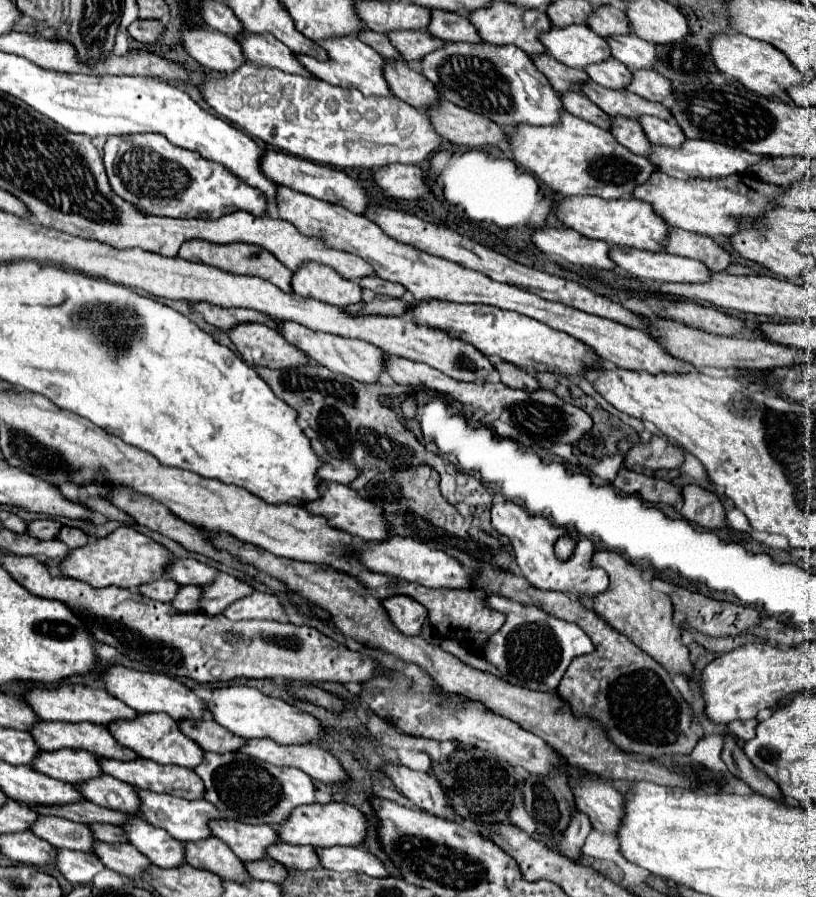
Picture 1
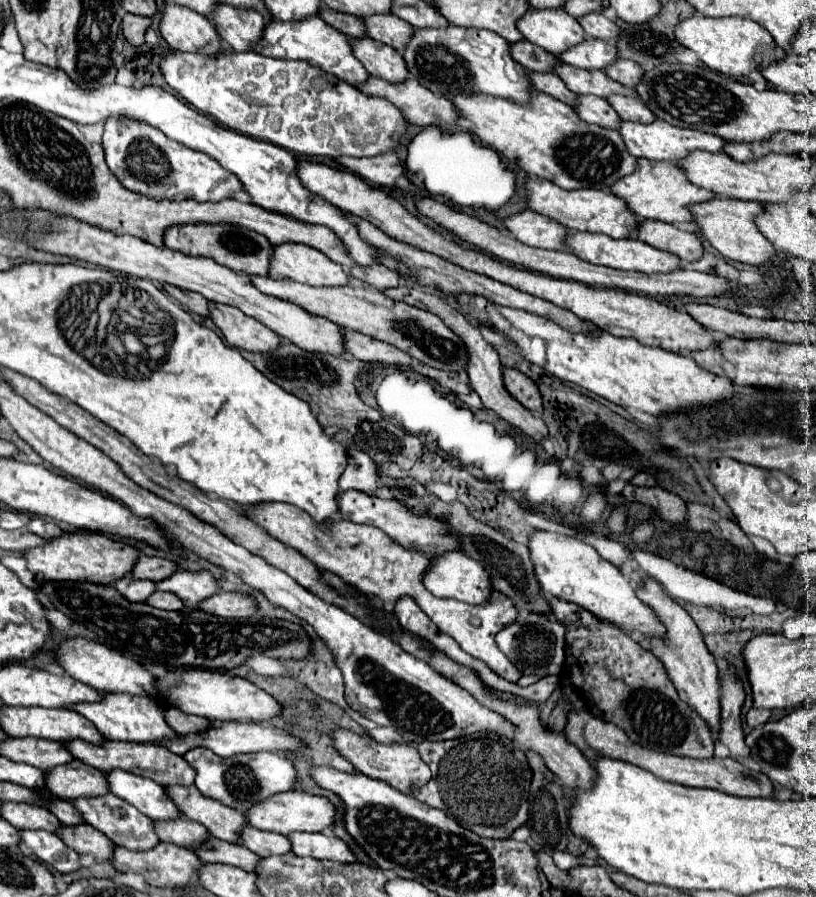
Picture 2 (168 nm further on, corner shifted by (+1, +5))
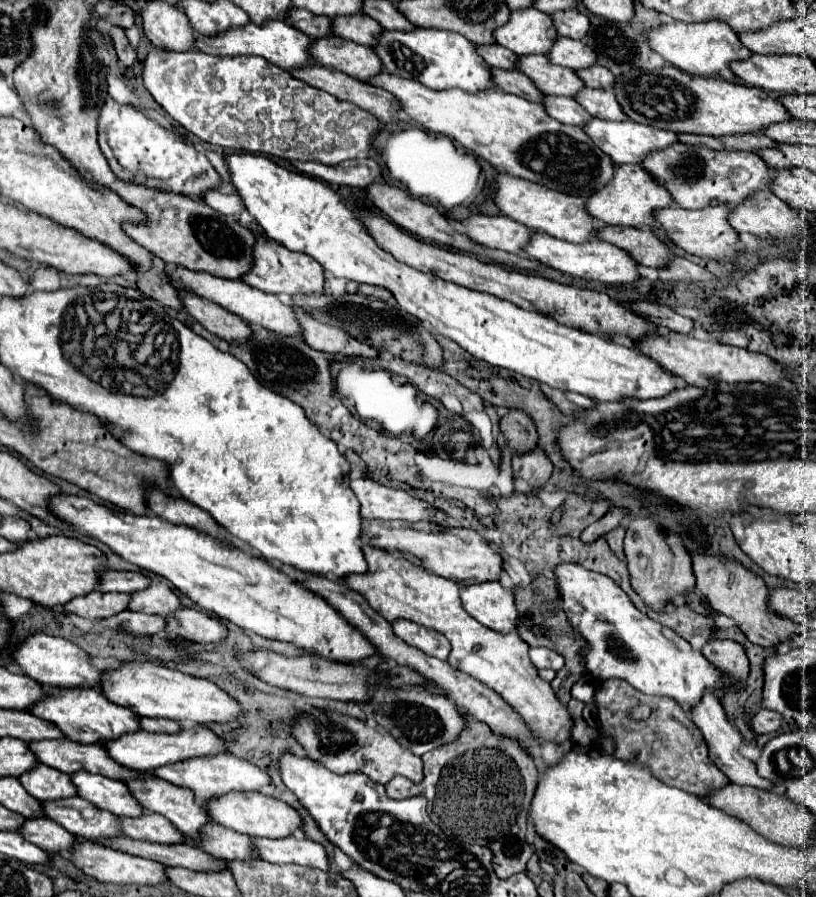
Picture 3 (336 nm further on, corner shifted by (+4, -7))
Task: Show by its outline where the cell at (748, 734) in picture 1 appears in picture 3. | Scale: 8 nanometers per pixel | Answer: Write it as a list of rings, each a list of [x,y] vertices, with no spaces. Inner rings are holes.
[[[760,708],[758,714],[752,718],[752,730],[756,734],[768,734],[768,732],[776,732],[780,728],[780,722],[782,722],[782,716],[778,712],[772,712],[772,710],[766,710],[766,708]]]

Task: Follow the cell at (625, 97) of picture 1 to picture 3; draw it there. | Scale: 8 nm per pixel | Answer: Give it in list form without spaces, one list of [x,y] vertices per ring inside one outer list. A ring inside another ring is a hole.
[[[540,54],[522,56],[518,62],[518,70],[522,70],[548,96],[576,98],[576,94],[584,88],[584,82],[574,70],[554,66],[546,56]]]

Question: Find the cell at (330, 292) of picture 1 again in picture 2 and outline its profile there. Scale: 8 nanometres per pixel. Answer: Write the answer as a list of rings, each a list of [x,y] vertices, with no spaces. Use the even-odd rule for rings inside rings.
[[[279,244],[273,246],[269,278],[273,280],[295,280],[309,286],[343,286],[347,284],[347,274],[343,268],[329,260],[323,252],[309,248],[305,244]]]

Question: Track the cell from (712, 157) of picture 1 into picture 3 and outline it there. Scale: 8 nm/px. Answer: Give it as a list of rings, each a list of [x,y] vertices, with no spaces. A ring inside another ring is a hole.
[[[592,118],[586,126],[584,132],[592,138],[594,144],[598,144],[616,164],[642,164],[642,160],[646,158],[646,154],[658,152],[668,148],[670,144],[678,142],[678,136],[674,132],[666,132],[666,130],[656,130],[652,126],[642,126],[638,122],[610,122],[610,120],[600,120],[600,118]]]

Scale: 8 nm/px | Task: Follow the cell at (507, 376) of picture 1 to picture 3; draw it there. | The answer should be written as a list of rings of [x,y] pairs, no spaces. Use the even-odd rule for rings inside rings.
[[[506,410],[506,414],[500,418],[500,430],[508,442],[510,452],[522,454],[538,446],[538,430],[534,420],[524,410]]]

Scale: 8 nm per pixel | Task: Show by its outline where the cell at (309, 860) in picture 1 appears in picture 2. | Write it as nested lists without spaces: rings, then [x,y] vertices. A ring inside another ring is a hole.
[[[243,826],[239,830],[239,844],[255,852],[257,856],[271,856],[271,854],[287,854],[289,852],[289,838],[275,834],[275,832],[265,832],[253,826]]]

